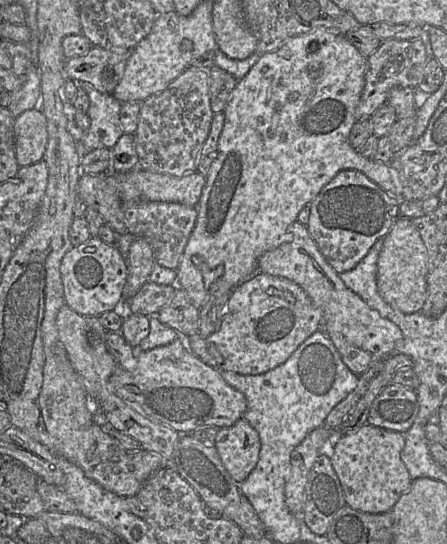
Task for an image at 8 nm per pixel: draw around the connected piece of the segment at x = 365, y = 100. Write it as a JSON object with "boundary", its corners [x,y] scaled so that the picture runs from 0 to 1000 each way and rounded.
{"boundary":[[[942,70],[924,74],[870,72],[821,107],[817,158],[796,199],[796,222],[828,219],[837,206],[866,189],[868,175],[881,160],[933,162],[949,138],[957,103]]]}

